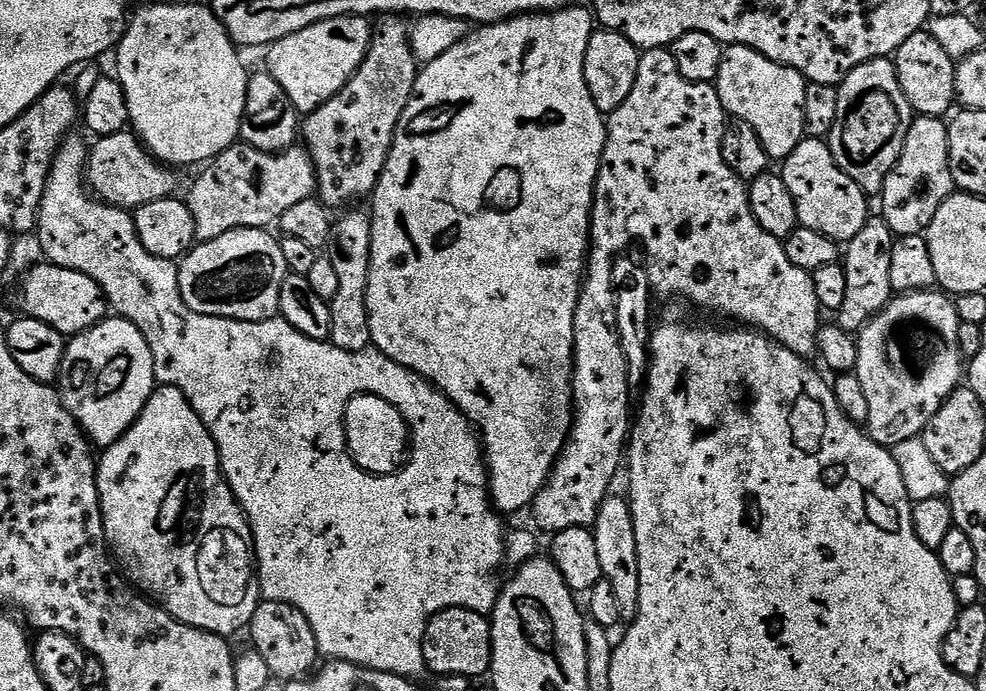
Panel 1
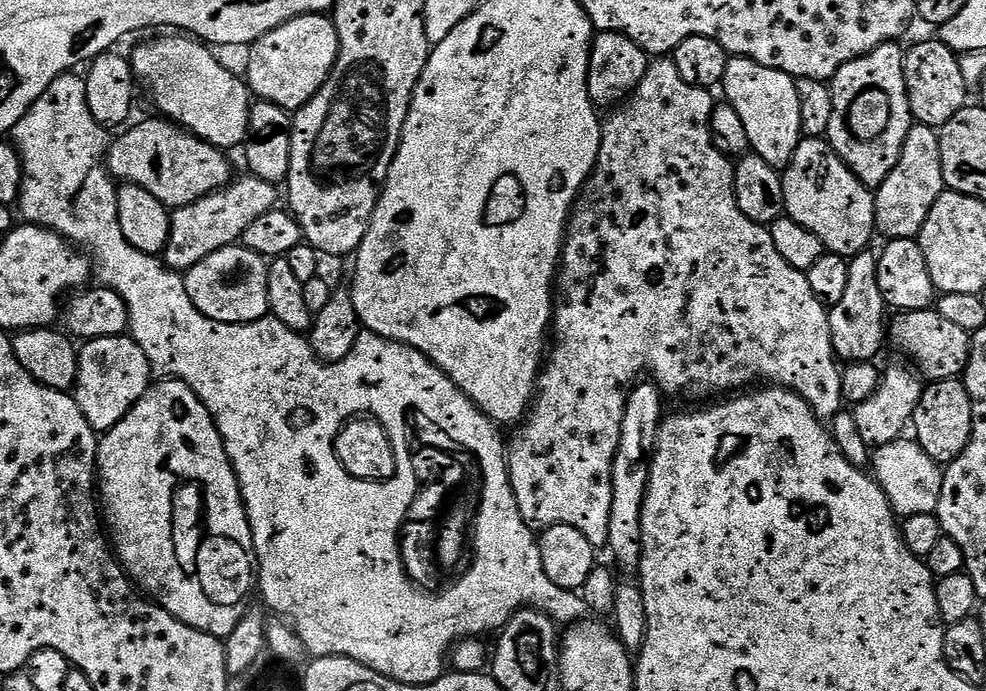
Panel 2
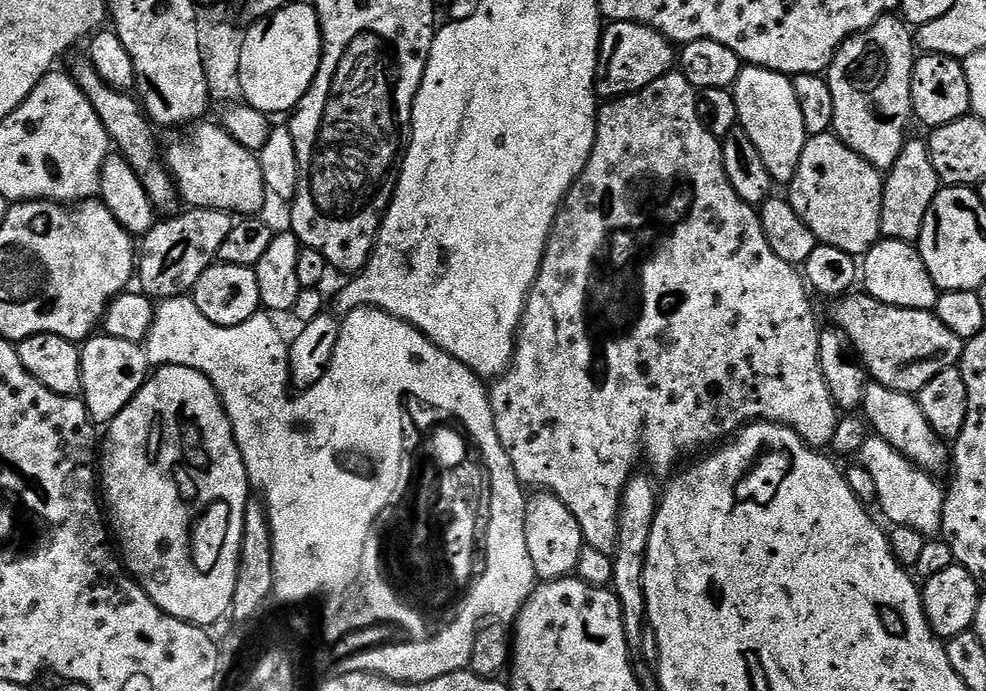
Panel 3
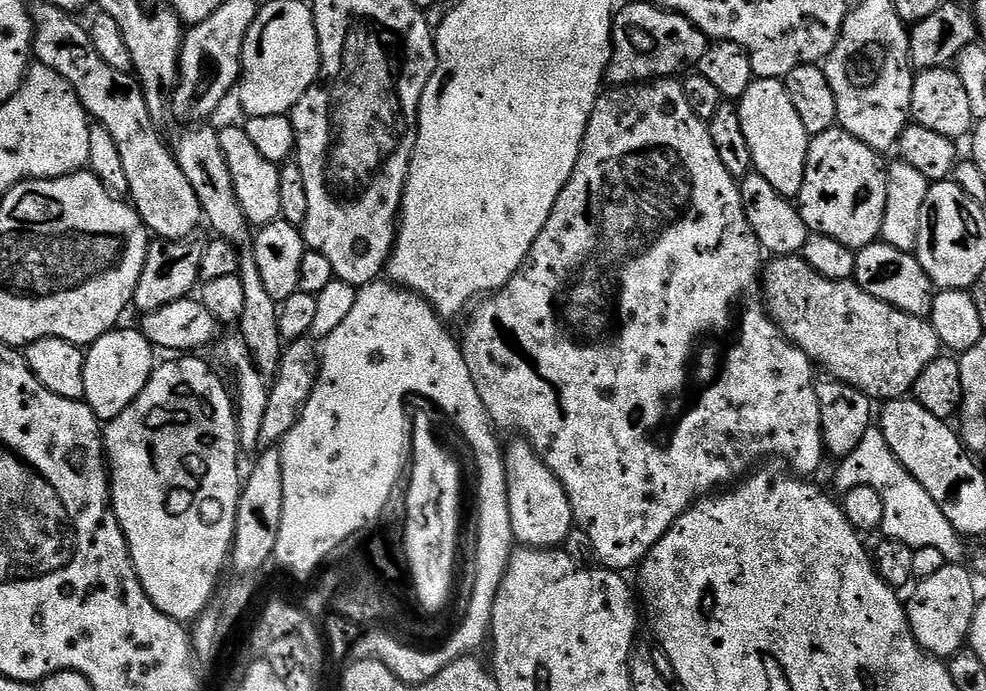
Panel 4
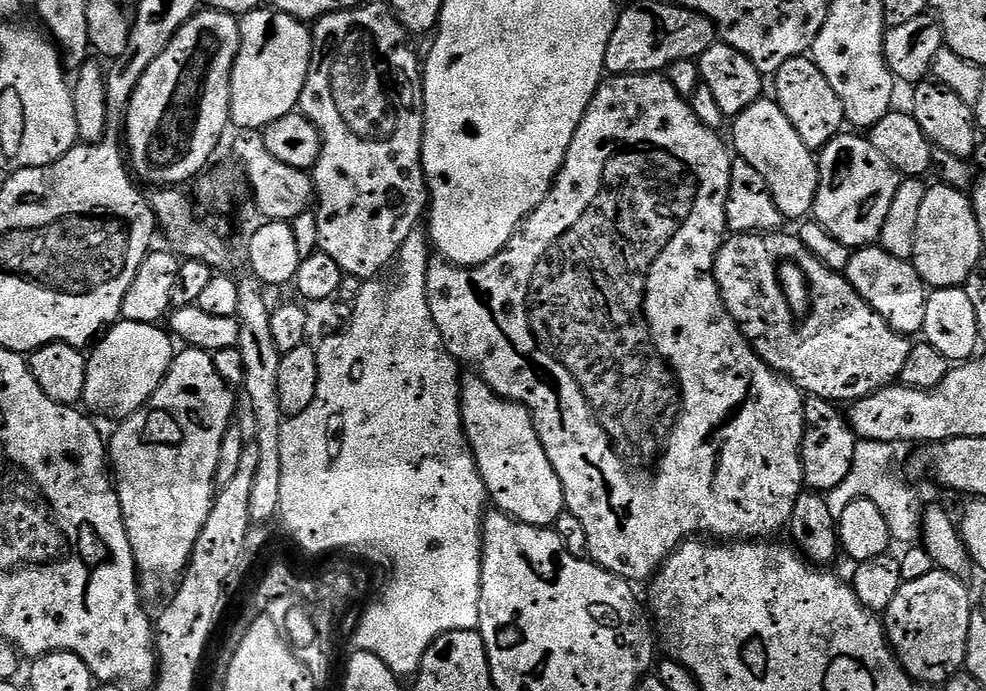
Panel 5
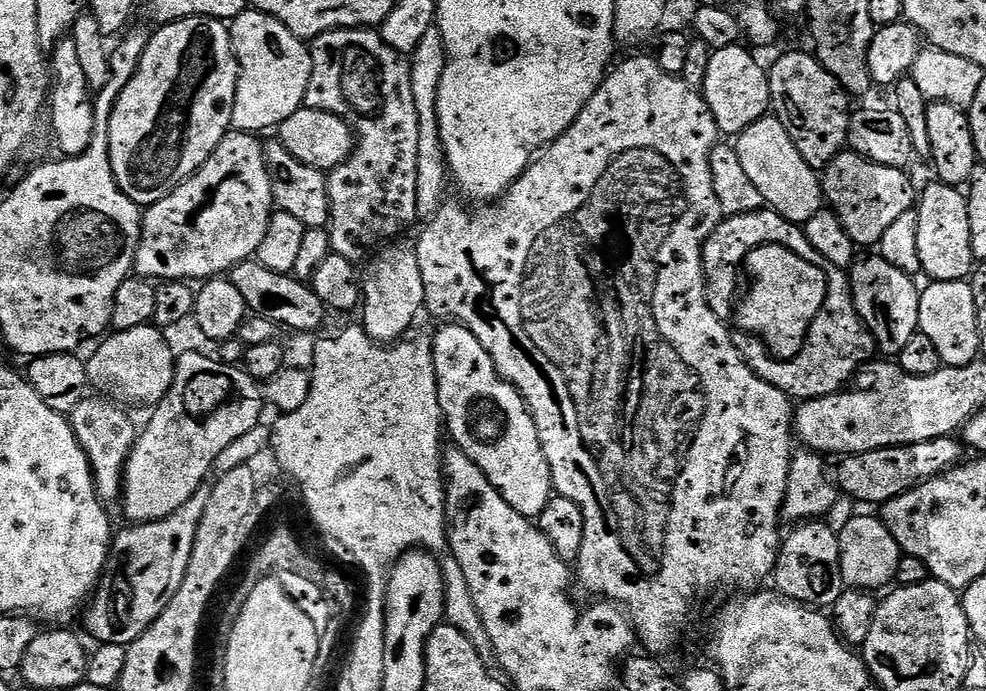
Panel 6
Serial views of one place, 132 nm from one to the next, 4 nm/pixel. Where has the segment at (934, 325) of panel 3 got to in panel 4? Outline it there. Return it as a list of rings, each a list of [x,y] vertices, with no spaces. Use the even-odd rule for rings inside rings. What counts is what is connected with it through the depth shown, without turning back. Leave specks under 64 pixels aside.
[[[803,255],[778,256],[769,261],[762,268],[762,296],[768,315],[792,343],[828,371],[825,373],[831,379],[862,390],[876,402],[898,400],[911,393],[918,382],[918,374],[922,374],[922,370],[941,355],[942,345],[931,319],[911,316],[874,298],[874,294],[866,294],[866,290],[857,286],[855,279],[834,282],[830,278],[822,278],[818,270],[810,270]]]

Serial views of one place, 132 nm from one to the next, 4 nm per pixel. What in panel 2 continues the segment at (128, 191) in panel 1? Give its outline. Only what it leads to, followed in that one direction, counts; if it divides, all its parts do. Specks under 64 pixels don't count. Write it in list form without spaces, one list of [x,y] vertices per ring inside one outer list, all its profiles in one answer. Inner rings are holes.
[[[167,118],[155,119],[133,123],[124,130],[129,132],[121,131],[121,136],[111,141],[106,163],[117,181],[150,190],[150,194],[170,210],[190,206],[232,183],[234,173],[231,162],[224,157],[227,156],[225,149],[215,148]]]

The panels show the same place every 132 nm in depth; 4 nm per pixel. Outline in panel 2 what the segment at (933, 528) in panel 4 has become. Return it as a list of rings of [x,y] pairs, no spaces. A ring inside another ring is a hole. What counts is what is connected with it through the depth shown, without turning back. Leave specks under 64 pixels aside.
[[[901,438],[879,445],[871,453],[870,472],[882,486],[897,517],[935,513],[938,498],[942,494],[944,468],[934,458],[930,458],[930,454],[926,454],[926,450],[922,450],[922,446],[915,439]]]

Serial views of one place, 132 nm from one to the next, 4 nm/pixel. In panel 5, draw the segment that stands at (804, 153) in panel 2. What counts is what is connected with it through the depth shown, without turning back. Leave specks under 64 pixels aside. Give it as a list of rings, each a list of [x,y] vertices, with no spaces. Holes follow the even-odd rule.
[[[860,134],[848,135],[835,136],[828,145],[819,149],[820,181],[816,191],[814,218],[827,232],[834,234],[838,242],[855,250],[875,245],[879,241],[882,222],[886,222],[886,214],[890,214],[890,202],[894,202],[894,194],[898,190],[901,177],[890,166],[890,162],[886,162],[886,158],[882,158],[882,154],[874,150],[874,146],[867,138]]]

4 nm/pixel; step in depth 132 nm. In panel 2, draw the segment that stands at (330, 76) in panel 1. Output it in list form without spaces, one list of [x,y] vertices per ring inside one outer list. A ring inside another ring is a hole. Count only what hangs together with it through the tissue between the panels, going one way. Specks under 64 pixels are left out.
[[[327,15],[299,16],[272,30],[247,49],[246,83],[253,97],[295,110],[310,102],[328,81],[340,53],[340,35]]]

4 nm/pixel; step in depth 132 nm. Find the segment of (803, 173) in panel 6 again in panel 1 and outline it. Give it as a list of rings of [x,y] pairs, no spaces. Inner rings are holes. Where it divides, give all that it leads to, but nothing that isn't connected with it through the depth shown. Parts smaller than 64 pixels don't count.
[[[734,44],[725,47],[724,61],[714,83],[725,113],[746,122],[746,126],[754,126],[754,134],[758,134],[773,161],[783,162],[805,139],[804,115],[809,81],[798,70],[774,62],[752,48]]]

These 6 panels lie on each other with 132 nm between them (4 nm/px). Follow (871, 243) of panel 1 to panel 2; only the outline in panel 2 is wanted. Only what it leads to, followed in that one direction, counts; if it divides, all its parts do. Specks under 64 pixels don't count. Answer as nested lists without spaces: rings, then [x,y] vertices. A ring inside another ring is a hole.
[[[865,250],[848,260],[850,282],[846,282],[846,294],[842,302],[828,309],[832,349],[844,362],[872,362],[886,348],[886,305],[882,298],[882,286],[878,286],[879,259],[877,253]]]

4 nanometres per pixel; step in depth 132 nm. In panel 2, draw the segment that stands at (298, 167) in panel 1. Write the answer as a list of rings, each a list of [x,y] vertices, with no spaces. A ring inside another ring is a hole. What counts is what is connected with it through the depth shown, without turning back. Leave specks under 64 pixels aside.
[[[244,174],[241,180],[240,177],[233,179],[231,184],[218,189],[217,192],[211,192],[206,198],[185,208],[175,209],[172,212],[170,238],[162,253],[164,263],[183,274],[198,266],[202,258],[210,258],[210,254],[243,241],[246,229],[258,218],[262,218],[262,214],[277,207],[276,192],[277,185],[254,175]]]

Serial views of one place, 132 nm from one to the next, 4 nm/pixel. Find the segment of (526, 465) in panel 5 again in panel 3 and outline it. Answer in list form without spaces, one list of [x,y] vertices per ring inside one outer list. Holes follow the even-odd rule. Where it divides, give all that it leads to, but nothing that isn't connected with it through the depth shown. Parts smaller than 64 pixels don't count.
[[[543,490],[537,491],[528,500],[526,539],[536,575],[544,582],[571,577],[586,543],[578,518],[574,518],[572,511],[557,496]]]

